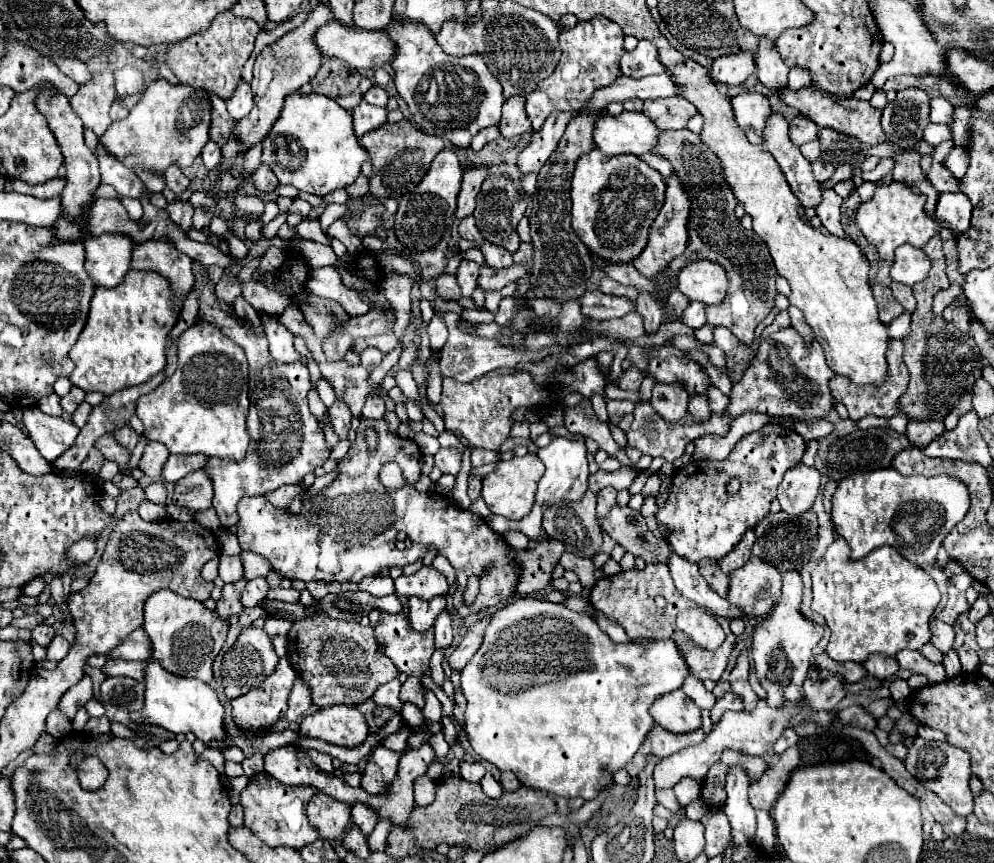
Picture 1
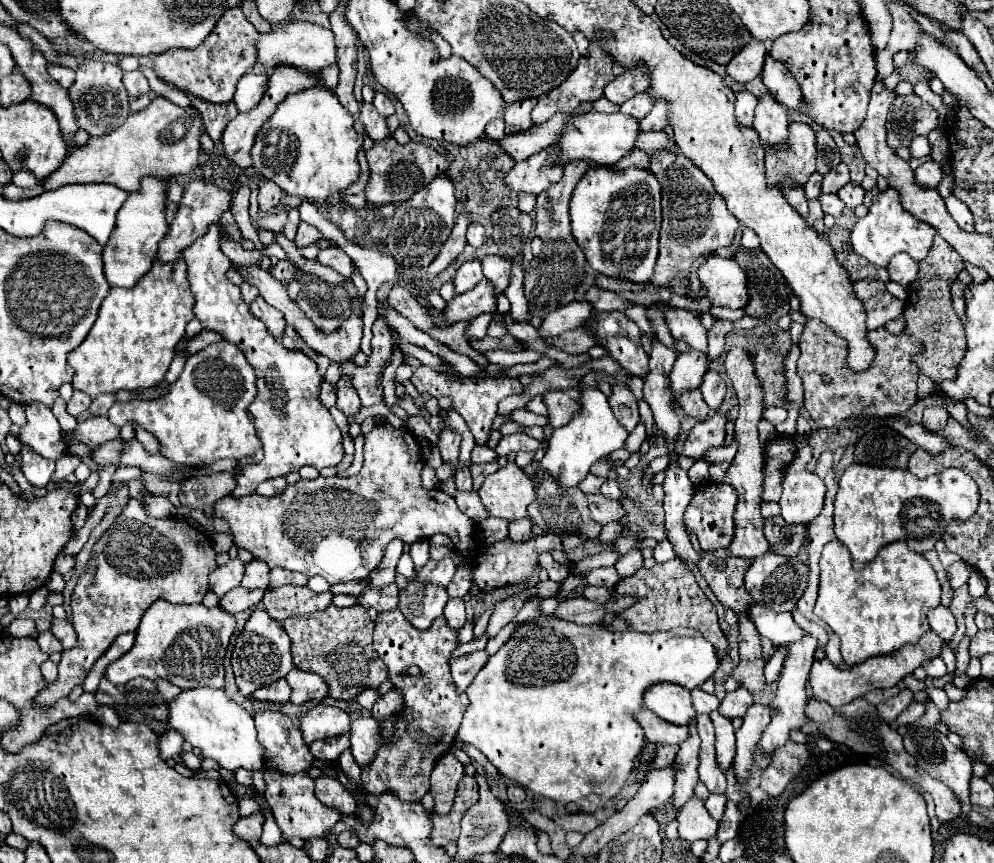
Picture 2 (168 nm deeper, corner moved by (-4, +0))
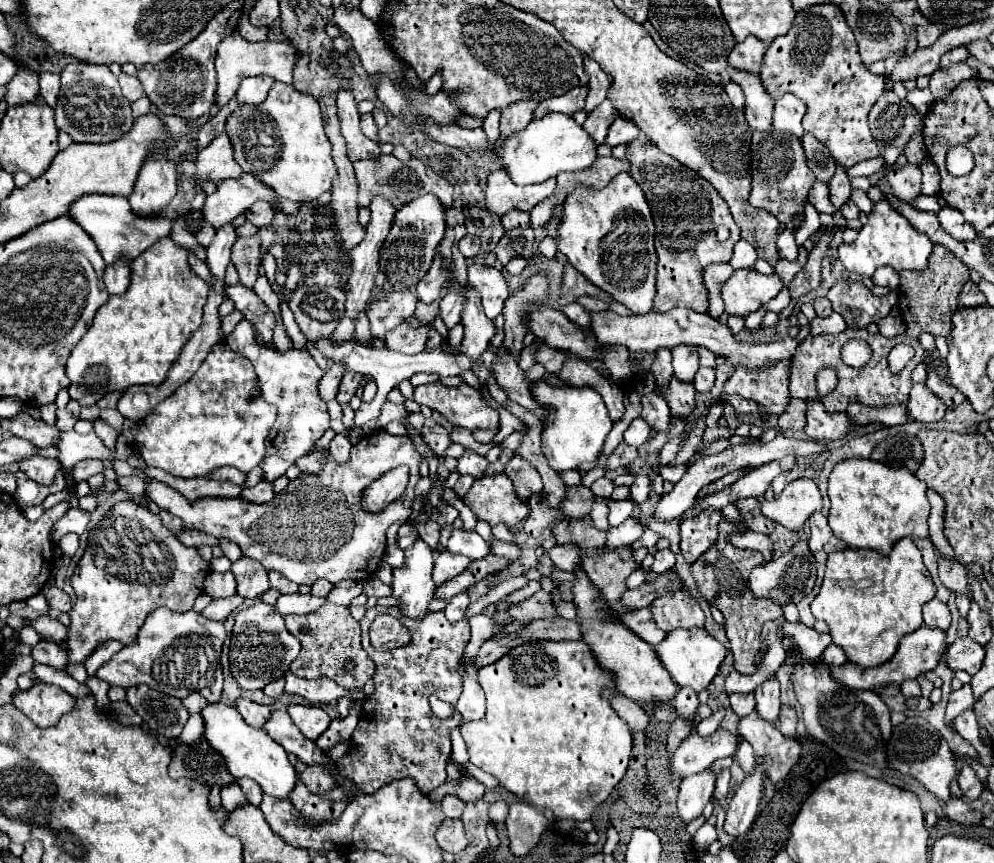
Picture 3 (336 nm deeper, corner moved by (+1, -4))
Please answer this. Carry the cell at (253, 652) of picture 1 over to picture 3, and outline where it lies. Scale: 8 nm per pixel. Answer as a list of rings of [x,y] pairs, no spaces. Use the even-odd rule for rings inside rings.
[[[258,602],[236,614],[236,624],[230,640],[230,670],[238,686],[244,690],[260,690],[272,680],[278,680],[288,670],[290,662],[298,656],[300,642],[294,638],[286,626],[284,618],[274,612],[274,606]]]

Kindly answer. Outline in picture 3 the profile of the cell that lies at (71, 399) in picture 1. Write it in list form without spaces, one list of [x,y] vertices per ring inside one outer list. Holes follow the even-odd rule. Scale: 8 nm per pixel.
[[[70,400],[70,402],[66,404],[66,408],[62,408],[62,410],[56,412],[56,416],[58,416],[56,426],[58,426],[62,432],[72,430],[74,424],[78,422],[78,418],[80,418],[80,404],[78,404],[76,400]]]

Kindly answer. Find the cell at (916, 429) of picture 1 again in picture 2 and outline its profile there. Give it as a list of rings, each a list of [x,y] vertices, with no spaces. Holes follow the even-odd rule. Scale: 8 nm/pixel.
[[[929,406],[923,412],[923,426],[927,430],[935,432],[935,430],[941,430],[947,424],[947,418],[949,418],[949,414],[943,406]]]

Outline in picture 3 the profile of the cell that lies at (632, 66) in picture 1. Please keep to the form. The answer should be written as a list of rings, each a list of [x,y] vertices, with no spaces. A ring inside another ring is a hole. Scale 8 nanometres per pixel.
[[[606,98],[598,108],[594,108],[588,114],[588,120],[584,122],[584,128],[590,132],[590,136],[594,136],[598,140],[598,144],[604,142],[610,124],[618,118],[618,110],[612,106],[612,102]]]

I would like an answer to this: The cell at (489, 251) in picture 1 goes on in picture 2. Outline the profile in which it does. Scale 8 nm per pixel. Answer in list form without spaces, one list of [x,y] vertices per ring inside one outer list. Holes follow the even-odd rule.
[[[485,256],[481,260],[481,266],[485,280],[489,280],[491,286],[495,288],[495,296],[503,294],[511,280],[511,260],[501,256]]]

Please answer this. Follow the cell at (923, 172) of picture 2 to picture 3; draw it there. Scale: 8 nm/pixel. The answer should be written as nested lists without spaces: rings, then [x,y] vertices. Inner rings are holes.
[[[906,164],[904,168],[890,168],[886,180],[892,186],[896,198],[912,202],[922,194],[922,172],[918,166]]]

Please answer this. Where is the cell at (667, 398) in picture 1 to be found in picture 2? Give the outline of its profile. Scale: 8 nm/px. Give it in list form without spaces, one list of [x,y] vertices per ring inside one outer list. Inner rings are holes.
[[[693,348],[677,356],[673,372],[669,376],[675,398],[679,398],[683,390],[695,390],[701,386],[705,374],[705,362],[707,362],[707,354],[697,352]]]

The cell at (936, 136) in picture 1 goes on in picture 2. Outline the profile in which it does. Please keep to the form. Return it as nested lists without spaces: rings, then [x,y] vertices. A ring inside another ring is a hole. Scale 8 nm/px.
[[[919,136],[919,138],[911,140],[909,152],[911,152],[913,158],[925,158],[929,154],[929,140],[925,136]]]

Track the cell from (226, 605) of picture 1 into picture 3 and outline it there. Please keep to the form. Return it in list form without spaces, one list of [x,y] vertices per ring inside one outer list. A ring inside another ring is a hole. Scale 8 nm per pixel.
[[[240,558],[232,564],[232,572],[236,576],[238,594],[244,598],[260,598],[268,586],[268,572],[258,560]]]

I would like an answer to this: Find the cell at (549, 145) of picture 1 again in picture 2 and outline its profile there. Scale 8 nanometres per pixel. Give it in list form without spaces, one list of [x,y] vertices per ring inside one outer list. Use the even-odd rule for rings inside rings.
[[[545,148],[543,152],[529,156],[523,162],[517,162],[505,176],[507,188],[511,192],[527,192],[539,196],[539,192],[547,192],[549,184],[555,184],[563,178],[563,168],[551,164],[553,160],[551,148]]]

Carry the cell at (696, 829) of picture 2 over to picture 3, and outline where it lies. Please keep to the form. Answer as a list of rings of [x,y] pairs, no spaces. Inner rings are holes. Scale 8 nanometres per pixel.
[[[710,770],[682,780],[678,792],[678,816],[682,824],[690,824],[698,816],[702,816],[704,806],[710,802],[714,794],[714,784],[716,776]]]

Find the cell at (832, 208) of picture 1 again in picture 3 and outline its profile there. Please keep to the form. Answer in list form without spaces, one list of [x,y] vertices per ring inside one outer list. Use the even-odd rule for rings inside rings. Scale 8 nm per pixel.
[[[814,182],[814,186],[812,186],[808,198],[810,198],[810,202],[816,206],[818,212],[836,214],[836,208],[834,208],[834,204],[830,204],[830,198],[828,198],[828,186],[826,186],[826,184]]]

